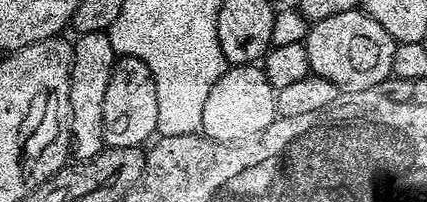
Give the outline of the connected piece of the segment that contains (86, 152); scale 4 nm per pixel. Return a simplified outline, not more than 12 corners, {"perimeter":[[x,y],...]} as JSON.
{"perimeter":[[107,32],[72,49],[70,106],[77,161],[103,152],[102,108],[118,54]]}

